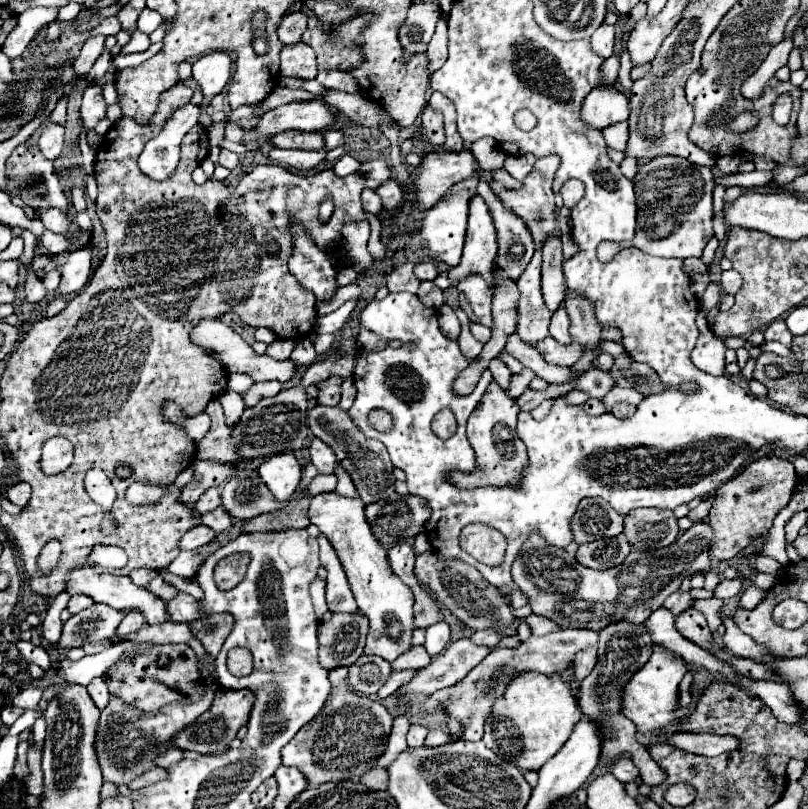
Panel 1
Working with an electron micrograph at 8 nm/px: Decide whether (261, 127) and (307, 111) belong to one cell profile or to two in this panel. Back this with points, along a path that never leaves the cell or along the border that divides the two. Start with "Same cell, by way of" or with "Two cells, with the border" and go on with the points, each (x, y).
Same cell, by way of (285, 119)

